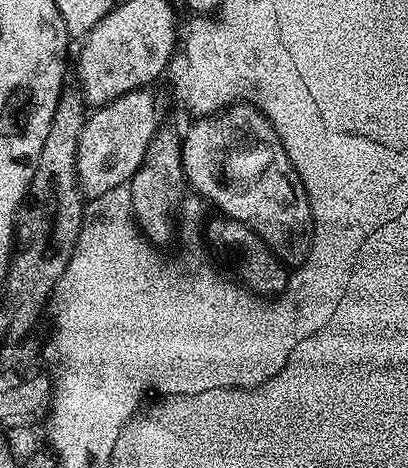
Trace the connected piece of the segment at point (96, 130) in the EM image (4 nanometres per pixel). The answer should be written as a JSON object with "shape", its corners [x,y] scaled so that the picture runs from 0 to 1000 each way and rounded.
{"shape":[[[360,188],[331,190],[289,212],[279,212],[265,224],[243,226],[213,252],[208,269],[201,271],[199,293],[189,301],[189,391],[196,410],[208,423],[245,421],[272,404],[311,397],[324,376],[348,353],[348,340],[358,327],[358,314],[368,297],[377,297],[382,278],[395,274],[392,233],[382,226],[377,209],[363,201]]]}

